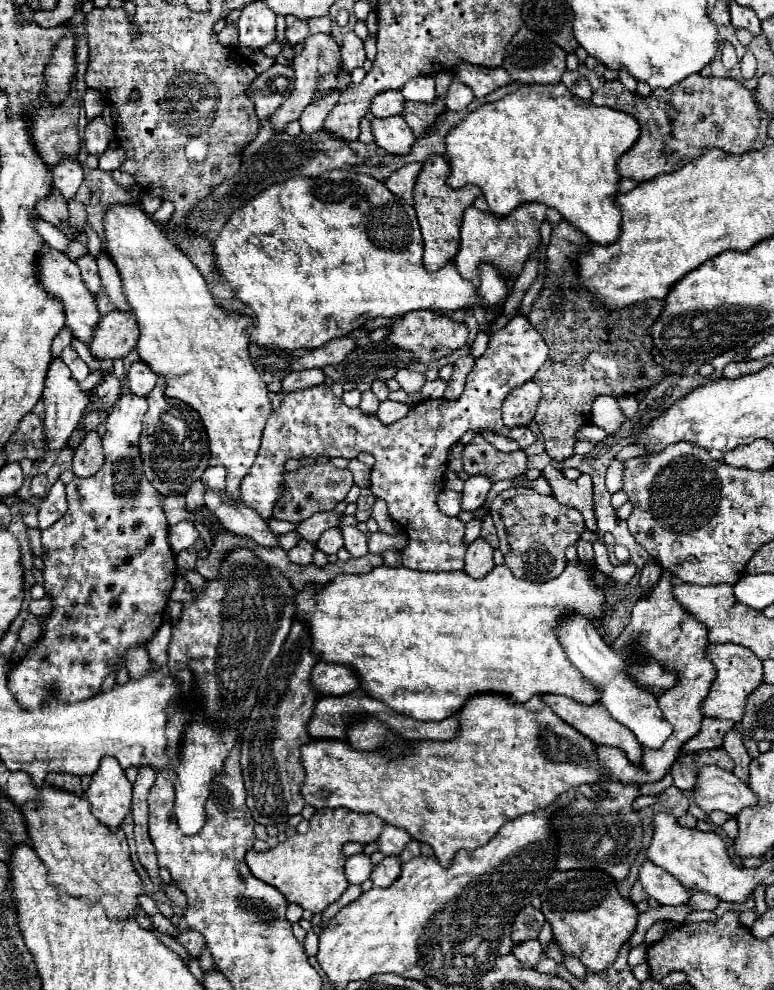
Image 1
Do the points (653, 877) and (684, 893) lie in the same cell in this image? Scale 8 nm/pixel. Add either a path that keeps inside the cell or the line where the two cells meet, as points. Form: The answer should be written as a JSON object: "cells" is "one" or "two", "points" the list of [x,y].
{"cells":"one","points":[[659,892]]}

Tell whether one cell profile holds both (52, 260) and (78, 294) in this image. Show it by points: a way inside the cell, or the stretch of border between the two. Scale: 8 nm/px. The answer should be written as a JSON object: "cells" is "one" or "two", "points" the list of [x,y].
{"cells":"one","points":[[60,279]]}

